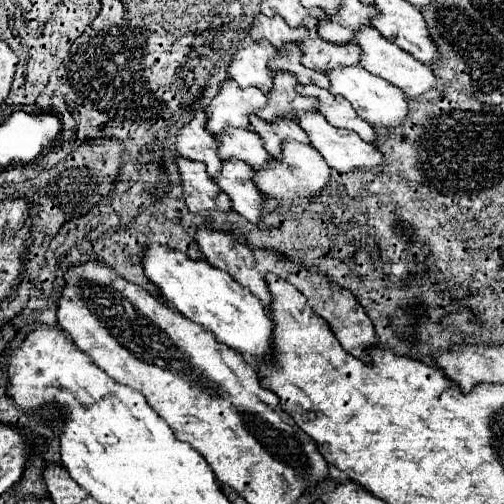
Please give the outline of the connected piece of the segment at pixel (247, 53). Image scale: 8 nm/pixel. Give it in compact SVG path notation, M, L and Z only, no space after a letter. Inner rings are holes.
M248 36L242 40L242 46L232 58L228 72L242 88L256 86L262 92L270 92L274 88L274 72L270 70L268 62L274 58L274 54L278 54L278 50L270 42L252 40Z

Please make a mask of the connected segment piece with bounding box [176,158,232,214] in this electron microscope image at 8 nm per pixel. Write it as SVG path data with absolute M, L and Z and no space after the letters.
M178 158L180 178L184 186L184 200L190 212L200 214L204 210L230 212L230 196L216 186L216 182L206 174L206 166L202 162L192 162L186 158Z

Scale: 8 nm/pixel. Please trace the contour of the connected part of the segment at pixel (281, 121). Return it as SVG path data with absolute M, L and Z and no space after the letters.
M250 116L250 122L258 136L264 140L264 148L276 158L282 160L282 146L288 140L296 140L302 144L310 144L304 130L290 118L278 118L276 122L266 122L258 116Z

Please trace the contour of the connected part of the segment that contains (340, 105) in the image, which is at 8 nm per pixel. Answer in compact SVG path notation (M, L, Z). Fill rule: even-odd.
M296 86L298 94L302 96L314 96L320 100L320 114L324 114L324 118L336 126L336 128L346 128L346 130L354 130L356 134L360 134L362 140L374 144L376 142L376 130L374 126L370 126L366 120L358 118L354 108L350 106L350 102L346 102L346 98L342 96L334 96L330 94L326 88L318 88L318 86Z

